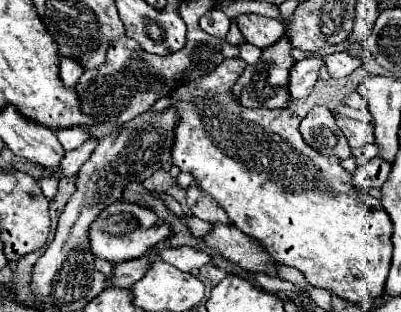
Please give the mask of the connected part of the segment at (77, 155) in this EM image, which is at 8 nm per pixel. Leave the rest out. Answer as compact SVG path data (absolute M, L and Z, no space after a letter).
M89 139L81 147L65 153L59 171L49 171L47 175L77 175L77 171L81 169L81 165L89 157L89 153L95 151L95 145L99 145L99 139Z

